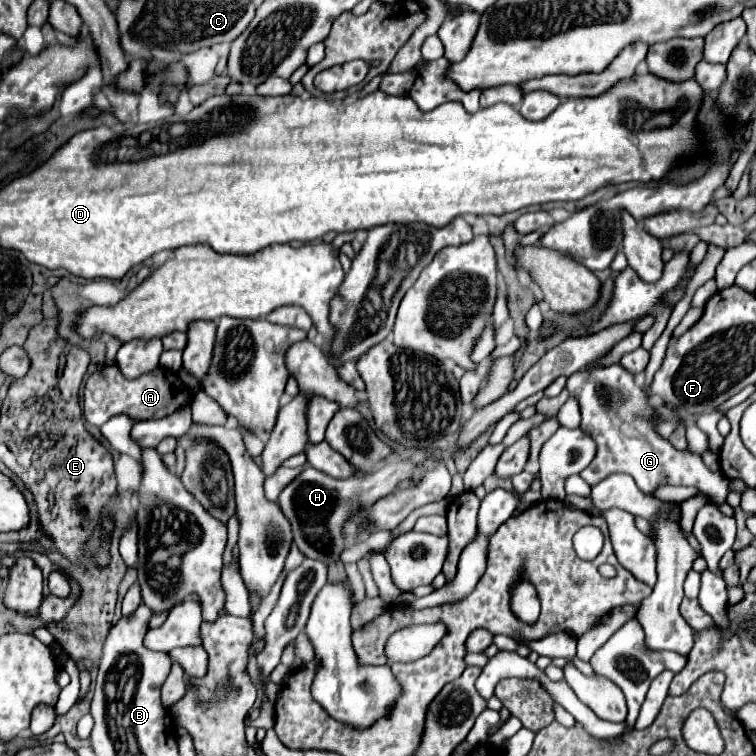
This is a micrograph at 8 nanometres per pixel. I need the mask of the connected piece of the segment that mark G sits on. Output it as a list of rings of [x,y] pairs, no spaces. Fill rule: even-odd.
[[[620,364],[576,372],[568,378],[568,390],[580,402],[580,428],[598,444],[596,458],[580,472],[588,484],[598,484],[614,472],[624,472],[634,478],[644,494],[654,494],[660,486],[694,486],[710,496],[728,494],[728,478],[722,472],[710,472],[698,454],[676,450],[666,438],[656,434],[658,412],[648,404],[648,396],[636,386],[634,376]]]

